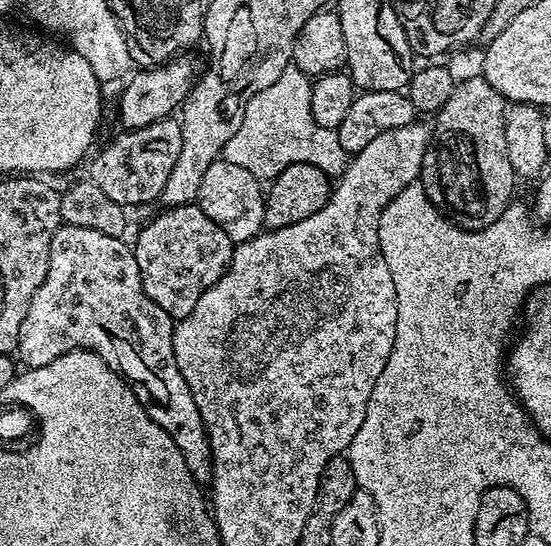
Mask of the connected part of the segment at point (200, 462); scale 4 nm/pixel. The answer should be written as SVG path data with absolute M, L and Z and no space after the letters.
M70 223L55 229L47 277L27 305L16 358L31 368L51 365L69 351L95 352L112 371L132 384L151 421L179 445L193 478L208 484L213 474L209 435L199 409L195 409L195 397L191 397L191 389L183 381L179 365L175 365L175 320L147 297L135 253L125 242L124 238L107 237L107 233L79 229L79 225Z

